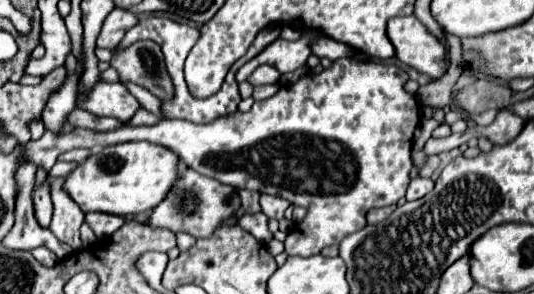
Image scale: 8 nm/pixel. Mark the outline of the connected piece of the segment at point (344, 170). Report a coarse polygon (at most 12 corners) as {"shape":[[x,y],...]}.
{"shape":[[335,60],[209,124],[45,128],[29,156],[147,140],[307,208],[319,254],[409,186],[419,102]]}

